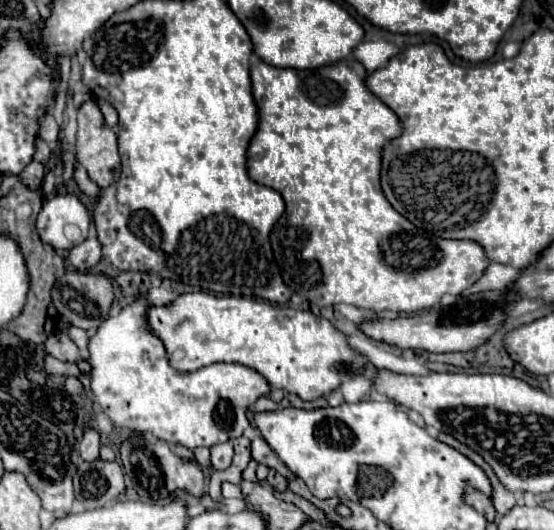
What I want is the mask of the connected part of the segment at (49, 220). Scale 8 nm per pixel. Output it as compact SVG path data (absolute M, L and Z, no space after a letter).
M62 194L44 202L36 228L42 242L60 250L70 250L88 238L90 222L92 218L86 204L74 194Z

